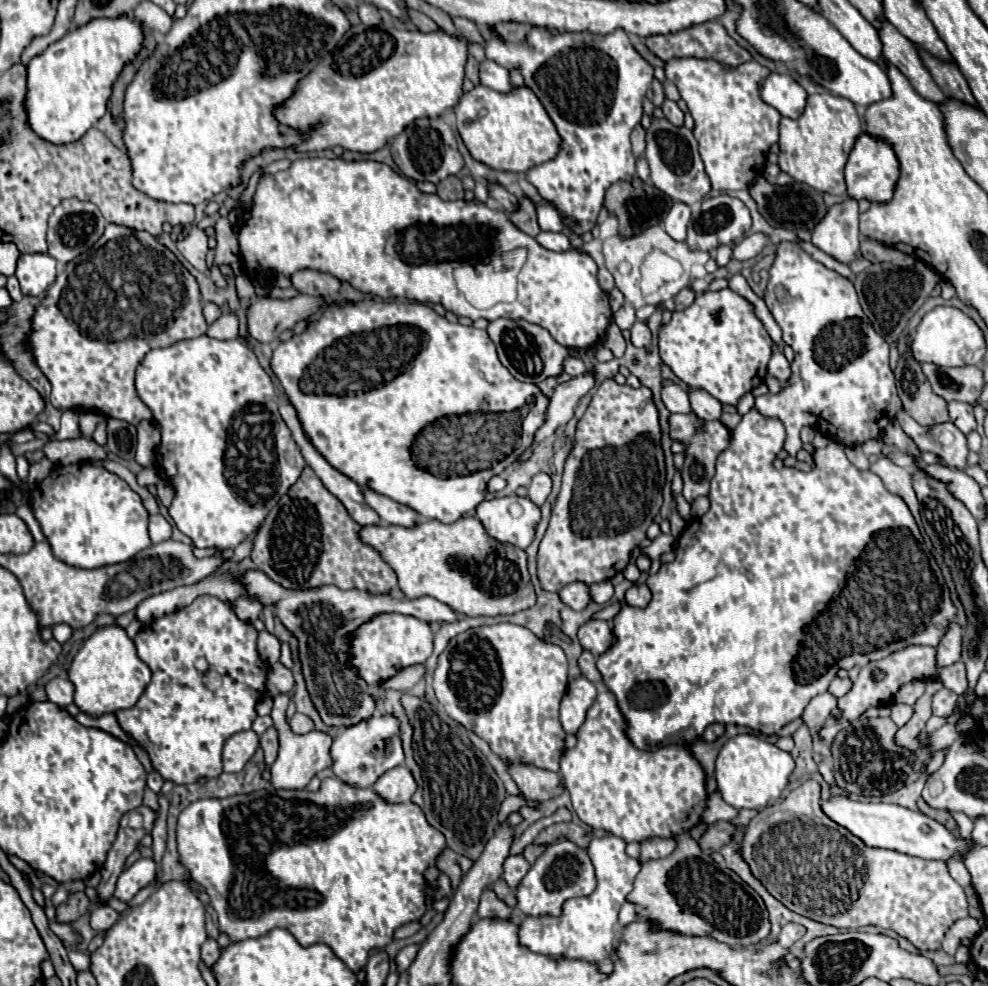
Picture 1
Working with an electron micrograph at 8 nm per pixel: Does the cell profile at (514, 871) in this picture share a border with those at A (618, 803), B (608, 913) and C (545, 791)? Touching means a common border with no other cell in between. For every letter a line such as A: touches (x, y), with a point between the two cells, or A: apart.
A: apart
B: apart
C: apart

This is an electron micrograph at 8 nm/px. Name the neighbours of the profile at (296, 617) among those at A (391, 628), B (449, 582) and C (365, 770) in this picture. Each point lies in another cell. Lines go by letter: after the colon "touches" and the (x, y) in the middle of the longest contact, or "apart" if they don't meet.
A: touches (366, 621)
B: touches (435, 599)
C: touches (361, 719)

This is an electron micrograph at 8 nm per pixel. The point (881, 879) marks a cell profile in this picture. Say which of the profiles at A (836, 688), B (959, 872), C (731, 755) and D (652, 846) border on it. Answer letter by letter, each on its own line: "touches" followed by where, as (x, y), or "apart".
A: apart
B: touches (951, 875)
C: touches (771, 803)
D: apart

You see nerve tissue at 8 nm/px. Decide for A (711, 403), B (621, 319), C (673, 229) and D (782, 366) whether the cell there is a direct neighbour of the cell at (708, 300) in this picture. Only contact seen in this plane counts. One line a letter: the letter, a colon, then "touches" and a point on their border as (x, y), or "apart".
A: touches (708, 393)
B: apart
C: apart
D: touches (770, 359)

